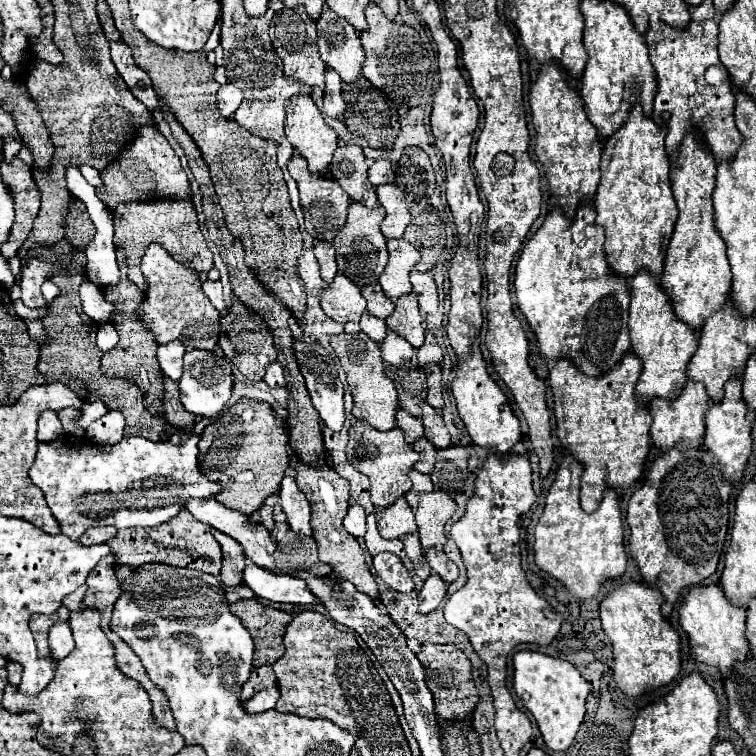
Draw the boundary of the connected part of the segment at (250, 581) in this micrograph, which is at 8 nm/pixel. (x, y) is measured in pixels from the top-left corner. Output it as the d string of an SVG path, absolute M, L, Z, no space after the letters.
M248 564L246 586L258 594L260 600L286 602L286 604L312 604L316 598L306 588L306 582L286 574L270 574L268 570Z

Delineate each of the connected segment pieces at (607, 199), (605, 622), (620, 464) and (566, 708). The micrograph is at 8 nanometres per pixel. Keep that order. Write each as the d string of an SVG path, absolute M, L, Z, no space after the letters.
M634 104L628 114L628 120L612 136L608 136L608 140L604 140L600 162L602 178L594 196L594 208L598 212L596 224L606 230L604 252L608 264L612 264L610 268L620 276L632 276L640 268L646 268L656 276L662 274L662 260L666 256L666 248L670 244L672 230L678 218L678 208L670 190L670 160L664 148L664 136L664 128L660 128L660 124L656 124L652 116L644 114L642 104Z
M626 580L618 584L600 602L602 630L610 638L612 652L614 652L614 680L626 696L640 696L652 688L664 686L672 682L680 672L680 636L672 628L672 624L662 616L660 612L662 602L664 602L664 596L656 588L638 580Z
M632 348L620 358L620 364L616 368L604 372L604 376L598 376L598 378L584 376L584 372L572 366L572 360L568 358L560 358L552 364L550 386L552 386L552 396L554 396L558 438L560 438L560 444L568 448L570 454L584 464L580 502L586 512L592 512L598 508L598 502L604 492L604 484L608 488L622 490L634 484L642 476L642 468L650 450L650 424L652 424L650 408L636 400L636 382L640 378L642 368L644 368L642 360L634 354Z
M532 650L518 652L514 656L514 692L536 718L542 738L550 750L566 750L574 742L586 714L584 702L590 694L590 686L570 662Z

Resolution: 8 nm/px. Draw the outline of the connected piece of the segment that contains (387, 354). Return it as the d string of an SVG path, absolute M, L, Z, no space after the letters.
M388 330L384 342L380 344L380 350L382 350L384 362L392 364L392 366L404 366L414 356L414 348L404 338L394 334L392 330Z

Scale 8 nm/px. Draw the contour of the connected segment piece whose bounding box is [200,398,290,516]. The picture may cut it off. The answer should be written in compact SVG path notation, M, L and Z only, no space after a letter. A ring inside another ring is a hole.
M242 398L230 410L220 416L220 424L244 424L244 436L240 436L240 448L236 448L236 456L224 464L224 468L208 468L208 464L200 464L200 470L212 480L222 486L222 492L216 494L216 500L220 500L224 506L234 508L246 516L256 512L266 496L278 490L278 484L284 478L284 470L290 464L290 456L286 452L288 434L284 422L276 418L272 408L266 402ZM250 478L250 480L248 480Z

